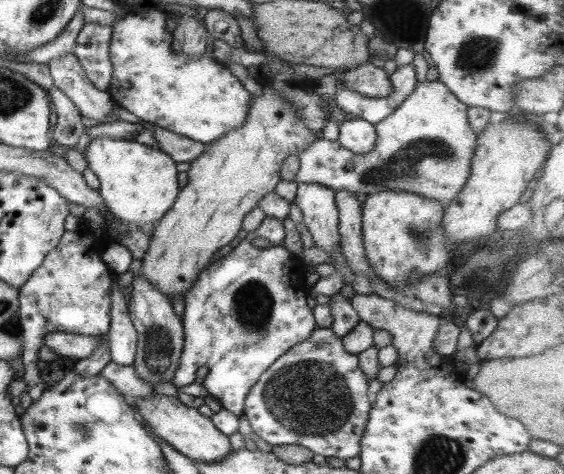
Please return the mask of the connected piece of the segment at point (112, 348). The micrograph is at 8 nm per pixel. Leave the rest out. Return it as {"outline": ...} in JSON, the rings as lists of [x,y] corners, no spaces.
{"outline":[[[118,274],[111,275],[109,291],[109,329],[106,333],[110,361],[119,365],[133,365],[136,353],[136,331],[128,315],[127,299],[117,289]]]}

